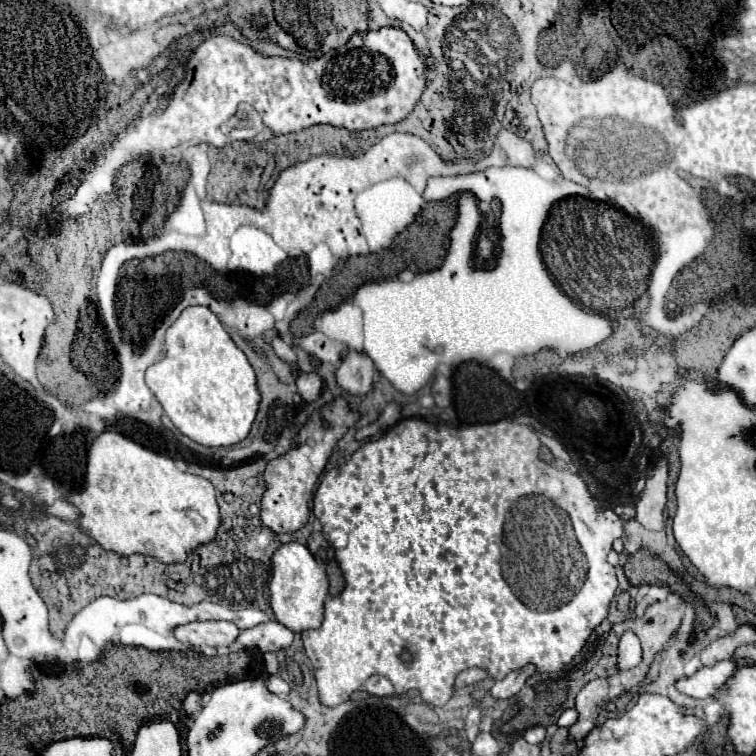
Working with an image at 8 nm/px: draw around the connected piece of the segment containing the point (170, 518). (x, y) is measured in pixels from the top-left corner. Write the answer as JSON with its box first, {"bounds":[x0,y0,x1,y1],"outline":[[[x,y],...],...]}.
{"bounds":[67,431,221,565],"outline":[[[105,431],[92,441],[87,451],[87,473],[83,487],[79,491],[69,491],[67,501],[81,511],[81,519],[77,521],[81,531],[89,533],[101,547],[125,557],[141,553],[161,559],[161,563],[167,565],[183,563],[189,551],[211,543],[217,537],[217,529],[221,525],[215,489],[207,479],[199,477],[197,473],[189,473],[187,469],[191,469],[191,465],[197,464],[173,459],[169,455],[159,455],[117,431]]]}

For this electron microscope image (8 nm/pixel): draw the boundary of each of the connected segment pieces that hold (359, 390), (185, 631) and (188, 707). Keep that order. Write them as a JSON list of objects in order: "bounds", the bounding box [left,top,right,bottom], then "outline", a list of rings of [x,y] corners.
[{"bounds":[337,351,375,397],"outline":[[[351,351],[337,369],[337,383],[339,387],[349,393],[363,397],[371,391],[375,377],[375,365],[365,353]]]},{"bounds":[175,621,237,649],"outline":[[[197,621],[175,629],[175,637],[193,647],[207,645],[213,649],[221,649],[229,647],[237,639],[237,627],[229,621]]]},{"bounds":[183,693,205,721],"outline":[[[189,693],[185,697],[185,701],[183,701],[183,713],[193,721],[195,713],[199,713],[199,709],[201,709],[203,703],[205,703],[205,697],[201,693]]]}]

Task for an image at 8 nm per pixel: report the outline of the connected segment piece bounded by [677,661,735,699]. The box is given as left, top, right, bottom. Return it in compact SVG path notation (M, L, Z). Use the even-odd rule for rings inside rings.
M719 661L713 667L701 667L695 675L677 681L677 689L695 699L713 697L719 691L719 685L723 685L723 681L731 677L731 673L735 673L735 663Z

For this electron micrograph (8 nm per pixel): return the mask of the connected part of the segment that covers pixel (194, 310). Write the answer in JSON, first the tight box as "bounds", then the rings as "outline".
{"bounds":[147,307,261,447],"outline":[[[187,307],[167,331],[165,357],[147,369],[147,385],[163,405],[171,423],[205,447],[241,443],[257,417],[261,393],[245,353],[233,343],[219,319],[203,307]]]}

